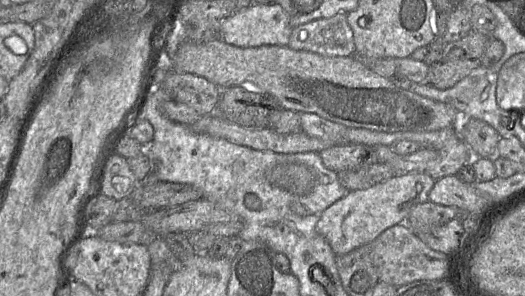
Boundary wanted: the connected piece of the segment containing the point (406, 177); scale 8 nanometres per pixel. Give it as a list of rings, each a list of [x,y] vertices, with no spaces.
[[[424,172],[398,174],[384,182],[361,190],[348,191],[346,195],[325,209],[316,225],[317,233],[330,245],[336,256],[344,255],[351,250],[374,241],[386,229],[405,223],[412,207],[429,201],[429,192],[435,180]]]

